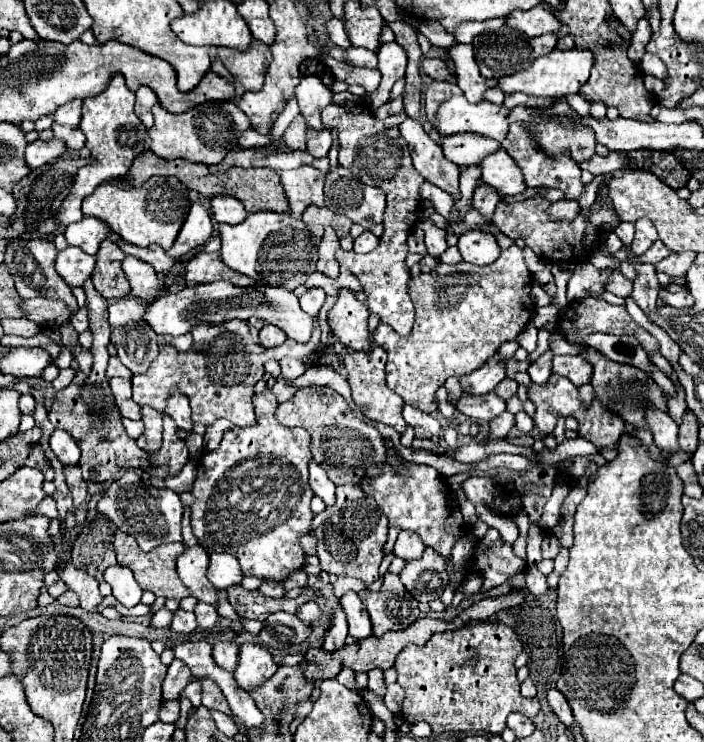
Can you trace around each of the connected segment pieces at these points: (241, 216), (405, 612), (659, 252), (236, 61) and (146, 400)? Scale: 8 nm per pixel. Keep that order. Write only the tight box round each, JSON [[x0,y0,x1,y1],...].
[[210,195,248,225],[358,573,420,637],[632,241,670,265],[218,39,270,91],[132,319,290,427]]

